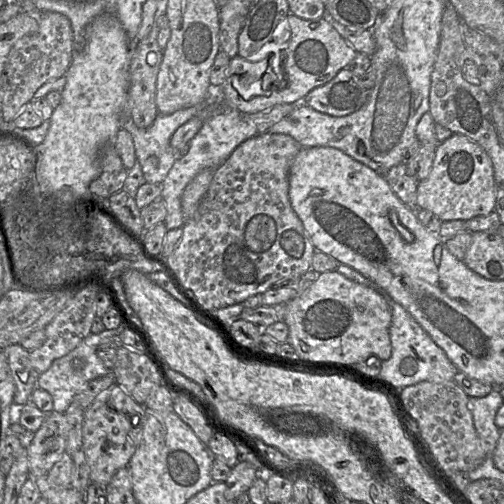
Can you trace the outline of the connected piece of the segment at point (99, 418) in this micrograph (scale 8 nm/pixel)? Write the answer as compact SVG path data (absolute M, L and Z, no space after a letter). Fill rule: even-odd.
M114 384L100 392L92 404L84 410L82 441L86 461L90 468L90 483L106 487L113 475L122 467L127 467L141 439L147 417L147 409L136 402L122 387Z

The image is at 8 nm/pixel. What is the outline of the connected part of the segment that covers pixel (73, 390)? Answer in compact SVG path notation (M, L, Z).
M120 322L120 325L116 329L105 329L100 334L89 334L74 350L69 352L67 355L54 360L47 371L45 371L42 374L39 374L37 387L47 391L51 395L53 400L54 412L64 413L69 407L69 405L73 402L74 396L77 393L79 393L82 389L84 389L90 380L99 378L111 372L111 370L108 369L100 360L96 351L100 344L104 342L111 342L111 337L120 336L123 330L124 328L122 327L122 324Z

